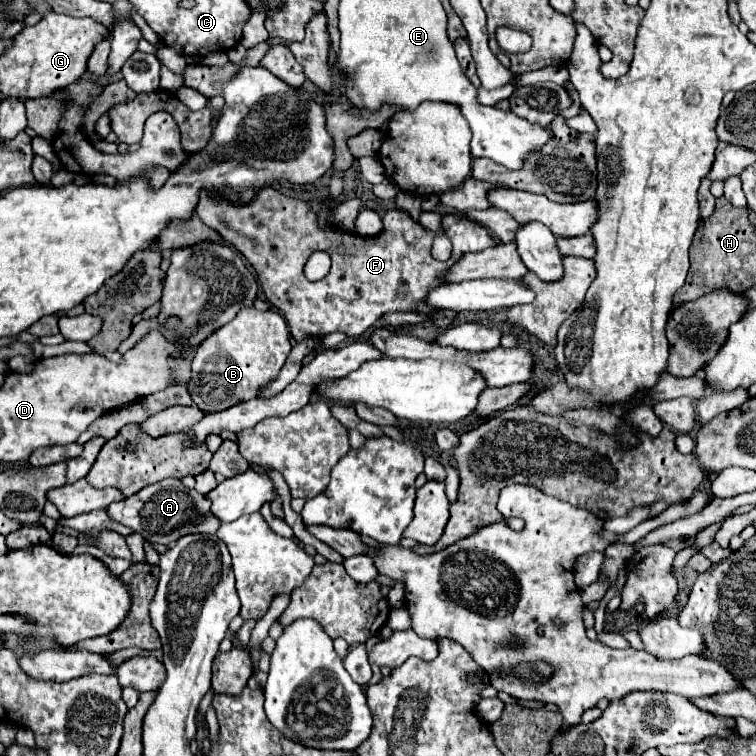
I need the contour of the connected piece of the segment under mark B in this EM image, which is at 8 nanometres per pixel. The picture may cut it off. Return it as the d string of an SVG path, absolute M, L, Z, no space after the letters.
M242 309L230 323L210 335L192 359L188 393L202 413L218 413L258 397L280 373L292 349L290 331L278 311Z

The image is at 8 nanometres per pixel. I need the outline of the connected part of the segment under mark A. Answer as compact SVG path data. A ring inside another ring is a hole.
M164 479L160 483L148 485L142 491L134 493L132 497L112 503L108 507L108 515L114 521L124 523L132 531L146 537L146 541L162 545L168 545L188 533L216 533L218 527L222 525L220 519L214 519L214 515L210 515L210 501L204 495L196 493L194 489L184 487L180 479ZM144 511L146 511L146 527L144 527Z

